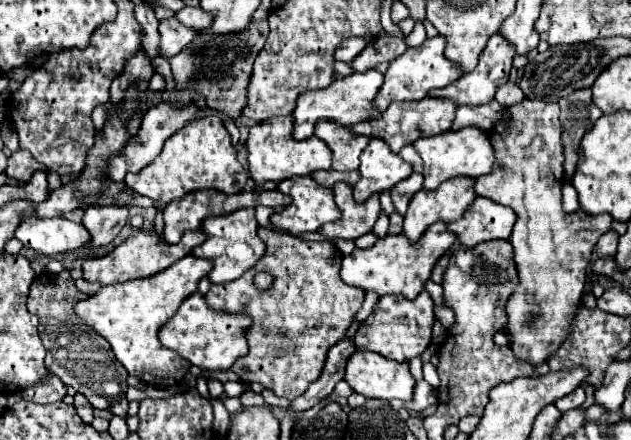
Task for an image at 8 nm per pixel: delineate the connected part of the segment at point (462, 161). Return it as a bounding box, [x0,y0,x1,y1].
[414,127,496,189]

